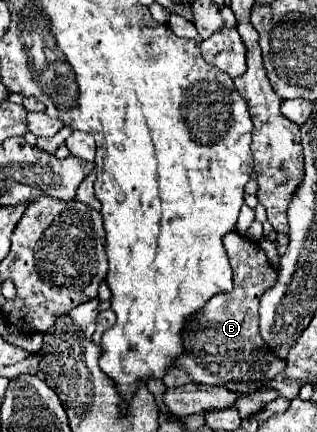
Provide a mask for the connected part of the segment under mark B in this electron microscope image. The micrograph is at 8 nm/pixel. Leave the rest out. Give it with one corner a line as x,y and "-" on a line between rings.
230,232
224,236
224,246
234,270
234,290
232,294
214,296
202,312
188,320
182,332
186,350
176,364
198,384
224,386
238,394
252,394
262,390
286,364
286,360
280,360
272,350
266,350
268,344
260,340
258,330
260,296
276,282
276,270
268,264
258,242
244,240
240,234

